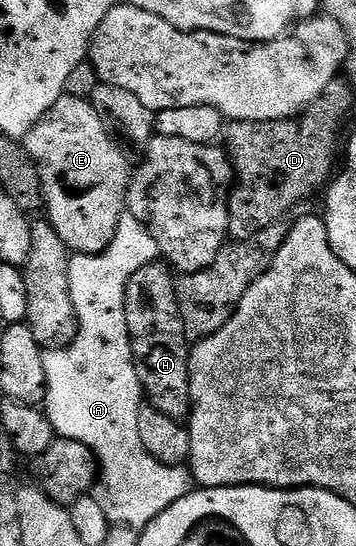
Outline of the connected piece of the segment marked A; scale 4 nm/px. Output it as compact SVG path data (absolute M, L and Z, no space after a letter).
M124 214L118 223L112 242L98 256L71 255L68 266L68 282L72 290L72 302L78 315L78 333L66 348L43 351L46 375L46 403L44 411L52 422L55 433L64 440L79 440L93 450L98 460L96 495L111 525L135 530L147 528L168 506L192 491L192 477L185 467L161 464L144 450L138 429L138 410L144 393L134 365L134 355L126 321L126 283L140 266L148 266L159 259L156 238L135 218Z

